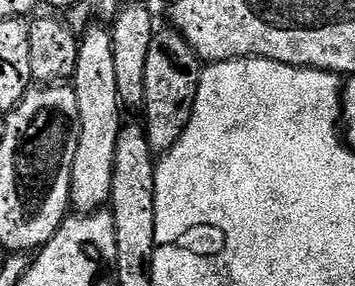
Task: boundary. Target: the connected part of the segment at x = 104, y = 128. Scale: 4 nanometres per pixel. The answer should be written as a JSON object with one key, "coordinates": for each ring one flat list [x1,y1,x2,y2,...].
{"coordinates":[[103,24,83,30,77,51,77,69,70,84,78,99,78,151,74,151,74,167,70,175,70,205,77,214,95,213,108,205,110,183,114,171,114,151,122,124,122,106,118,95,118,78,114,72,112,35]]}

